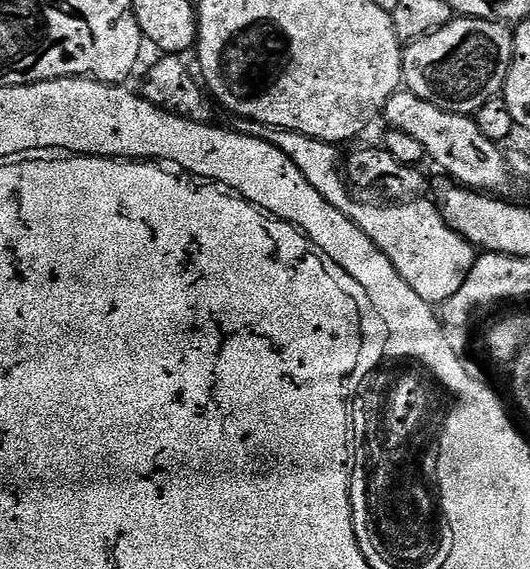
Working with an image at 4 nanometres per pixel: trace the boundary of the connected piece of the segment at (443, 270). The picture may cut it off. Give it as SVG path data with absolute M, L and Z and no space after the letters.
M366 189L356 190L355 200L348 204L343 204L335 195L329 197L329 202L331 203L331 207L335 207L336 209L341 208L343 215L347 215L355 222L375 243L375 247L379 247L379 251L383 251L383 255L387 255L387 259L391 259L395 271L399 271L399 275L403 275L407 287L411 287L411 291L415 291L415 295L419 295L419 299L429 302L434 307L440 306L442 302L451 299L463 287L468 273L472 270L475 260L474 246L464 241L443 220L440 209L437 208L432 200L414 199L400 203L377 203L381 205L375 205L367 202L371 198L372 194Z

